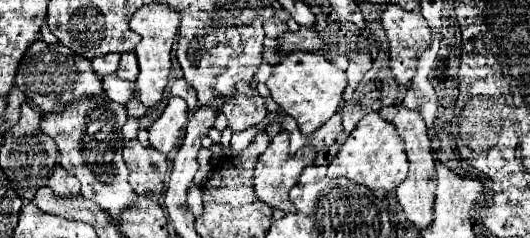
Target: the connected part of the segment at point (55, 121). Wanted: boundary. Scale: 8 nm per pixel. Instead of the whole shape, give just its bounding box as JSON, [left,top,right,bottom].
[40,95,136,221]

